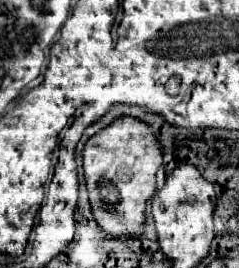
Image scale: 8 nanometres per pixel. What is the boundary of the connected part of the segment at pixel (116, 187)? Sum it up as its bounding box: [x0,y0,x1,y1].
[83,117,163,237]

